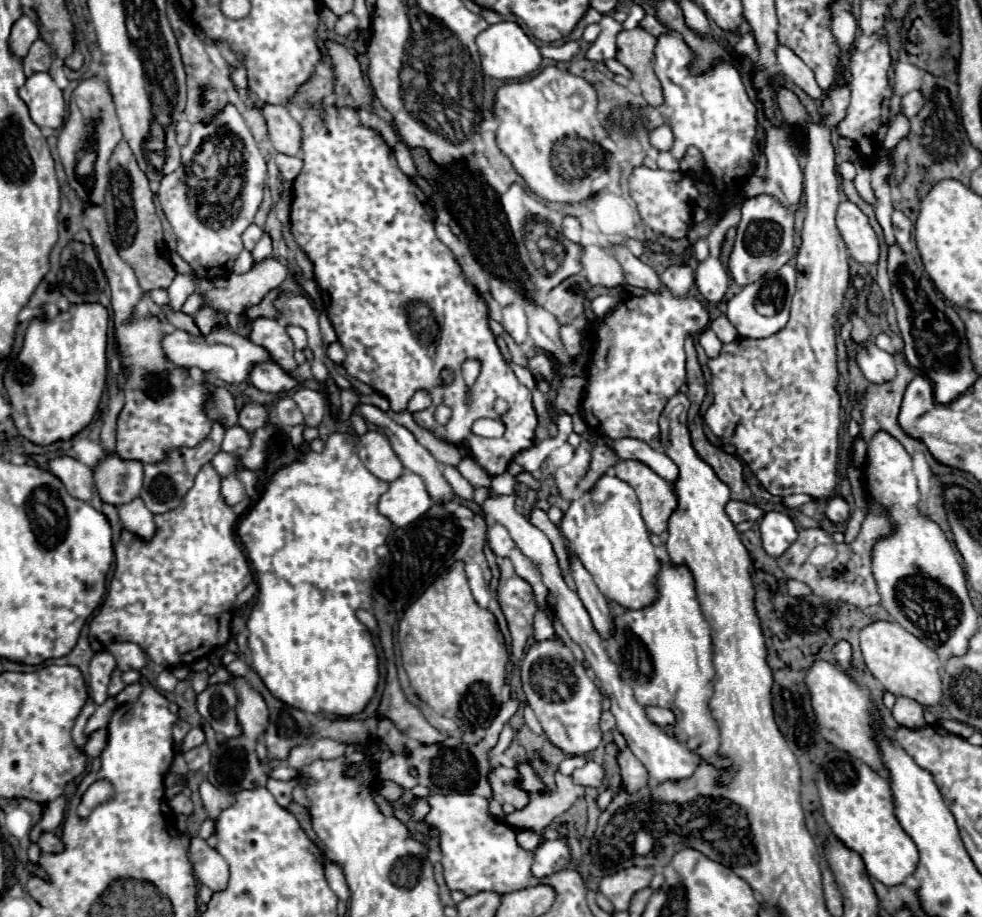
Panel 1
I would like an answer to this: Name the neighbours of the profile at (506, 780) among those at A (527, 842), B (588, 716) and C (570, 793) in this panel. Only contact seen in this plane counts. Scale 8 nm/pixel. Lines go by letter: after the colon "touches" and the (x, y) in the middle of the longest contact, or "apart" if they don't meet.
A: apart
B: apart
C: touches (526, 806)

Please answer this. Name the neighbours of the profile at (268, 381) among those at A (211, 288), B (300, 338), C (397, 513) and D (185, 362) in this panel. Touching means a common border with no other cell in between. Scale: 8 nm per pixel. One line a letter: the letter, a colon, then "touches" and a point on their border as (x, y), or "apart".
A: apart
B: apart
C: apart
D: touches (259, 364)

